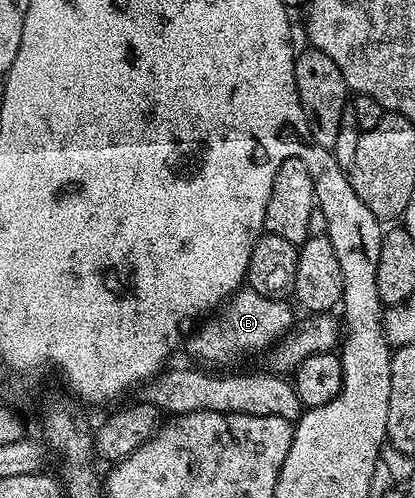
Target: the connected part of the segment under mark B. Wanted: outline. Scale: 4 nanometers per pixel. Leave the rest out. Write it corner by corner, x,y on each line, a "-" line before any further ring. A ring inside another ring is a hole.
239,288
222,302
217,313
210,316
215,318
207,317
207,322
187,342
185,339
184,350
186,346
192,357
203,358
206,362
230,362
241,354
262,350
266,345
269,347
295,325
295,307
288,303
281,298
260,296
260,292
249,288

